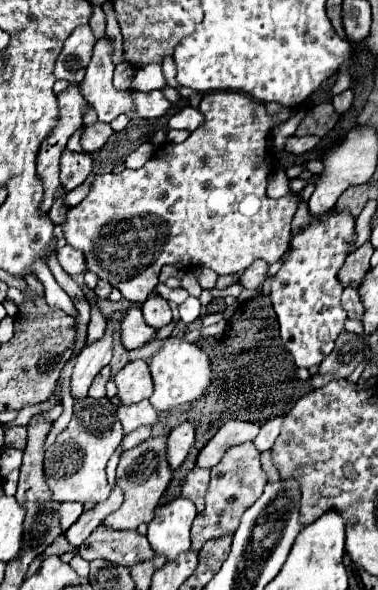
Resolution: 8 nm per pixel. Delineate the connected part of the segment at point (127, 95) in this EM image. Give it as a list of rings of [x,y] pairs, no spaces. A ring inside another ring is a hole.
[[[109,38],[97,40],[93,48],[93,58],[87,66],[87,74],[79,84],[81,94],[89,102],[89,106],[97,112],[101,122],[111,122],[119,114],[127,118],[139,118],[133,110],[133,96],[131,90],[117,90],[113,86],[113,70],[115,64],[111,62],[113,42]]]

